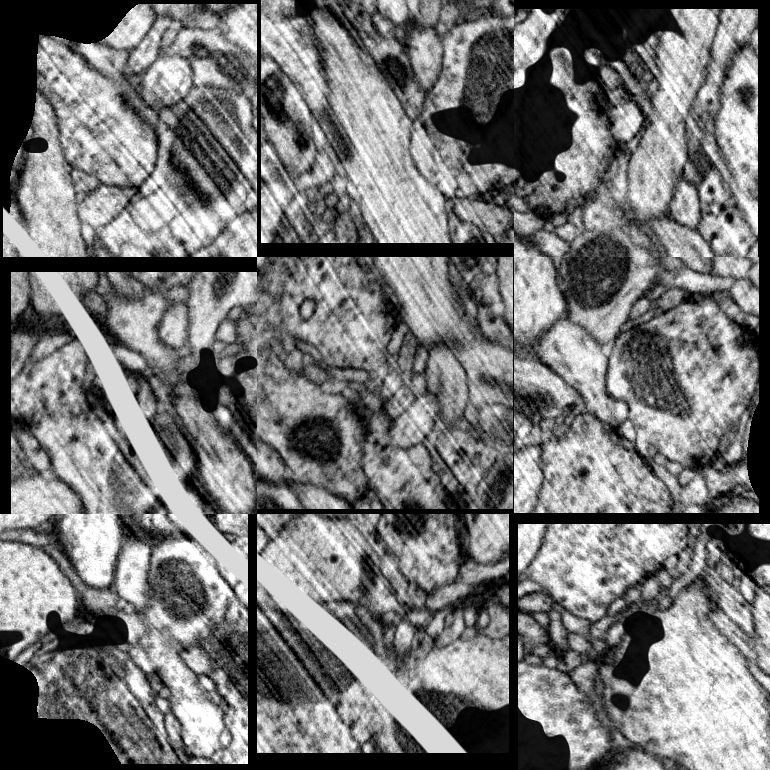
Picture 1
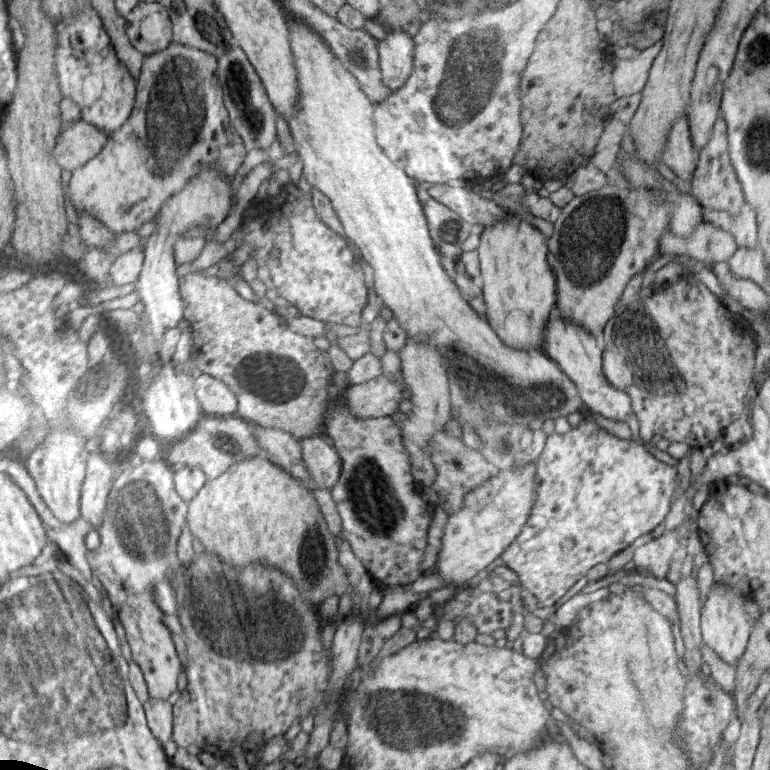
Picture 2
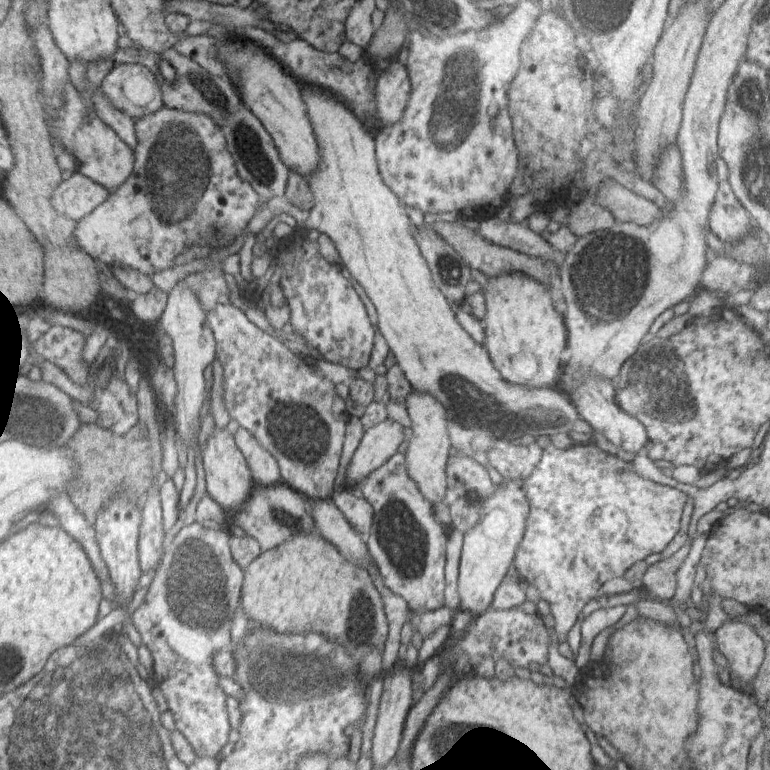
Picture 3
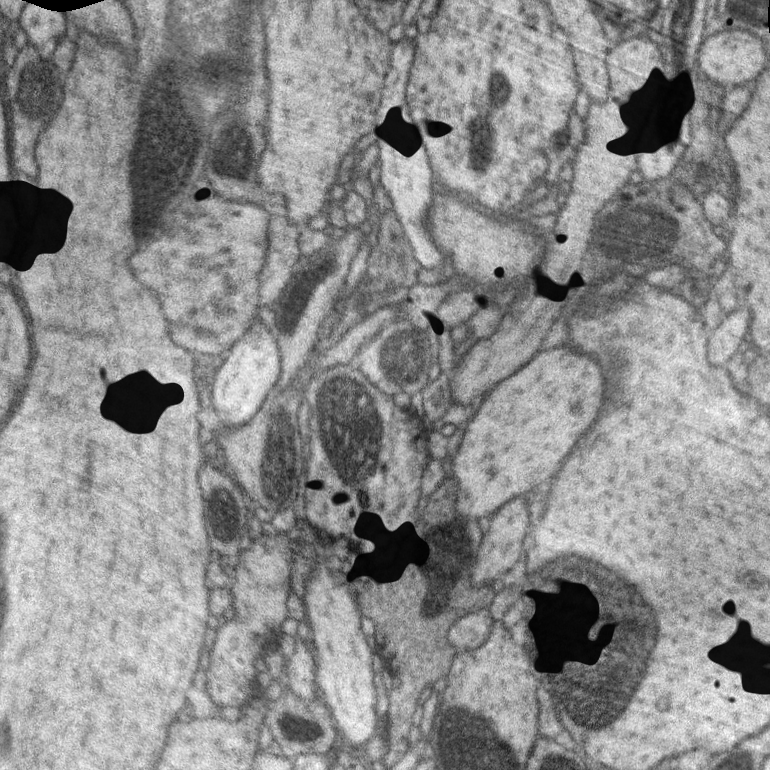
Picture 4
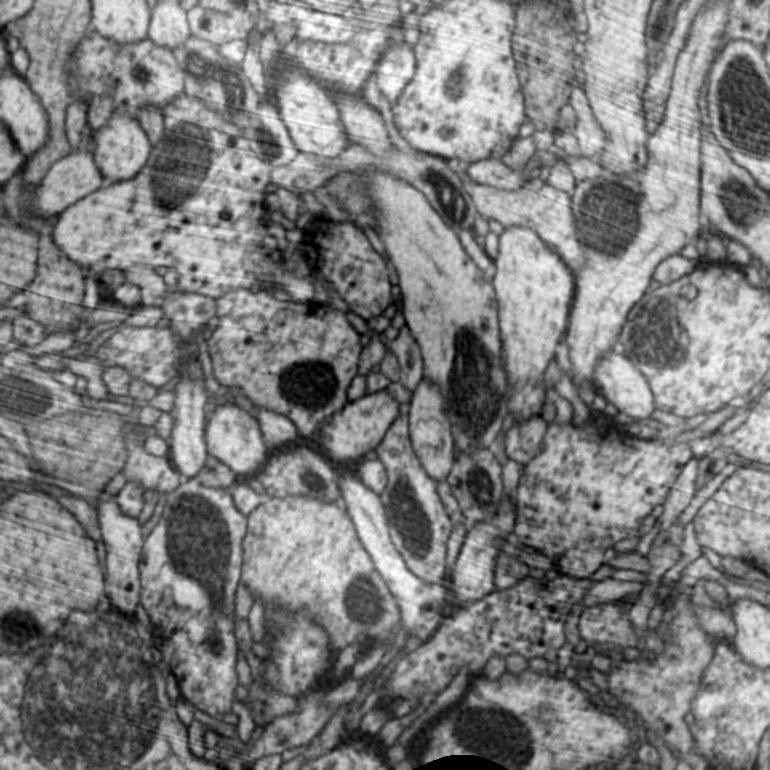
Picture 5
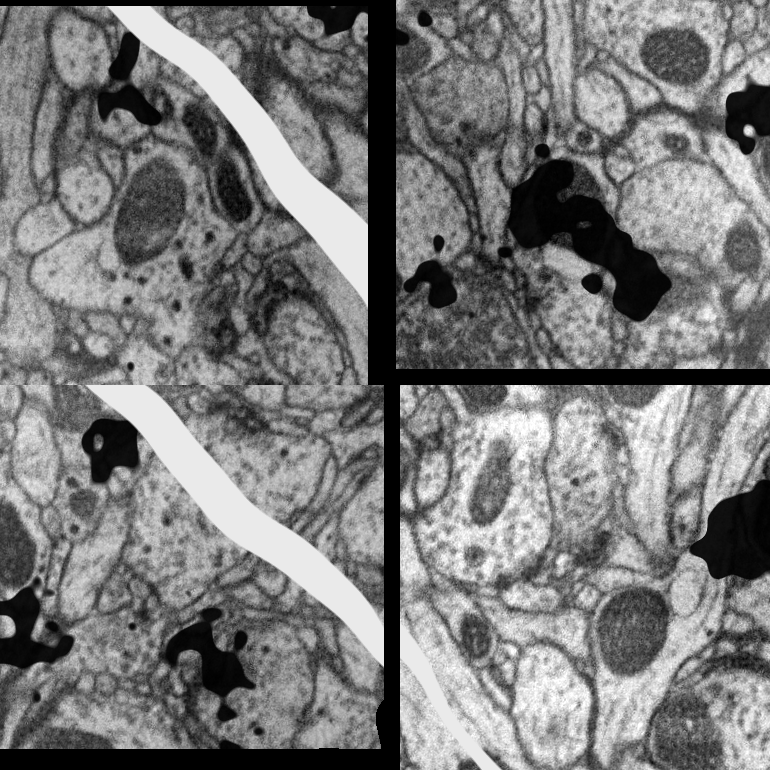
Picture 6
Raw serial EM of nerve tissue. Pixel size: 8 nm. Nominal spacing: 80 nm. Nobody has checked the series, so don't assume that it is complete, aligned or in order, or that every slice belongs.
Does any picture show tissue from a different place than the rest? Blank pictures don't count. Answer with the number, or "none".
4

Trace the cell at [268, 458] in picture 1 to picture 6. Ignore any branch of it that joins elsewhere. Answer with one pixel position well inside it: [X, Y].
[643, 96]

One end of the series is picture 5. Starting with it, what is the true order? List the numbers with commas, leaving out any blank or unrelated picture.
5, 6, 3, 2, 1

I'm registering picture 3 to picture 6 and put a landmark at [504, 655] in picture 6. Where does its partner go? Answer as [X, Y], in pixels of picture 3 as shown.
[477, 286]

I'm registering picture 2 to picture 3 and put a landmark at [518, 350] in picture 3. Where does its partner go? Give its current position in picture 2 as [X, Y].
[513, 310]

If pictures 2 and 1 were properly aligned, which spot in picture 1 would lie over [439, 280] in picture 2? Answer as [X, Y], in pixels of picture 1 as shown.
[459, 305]

